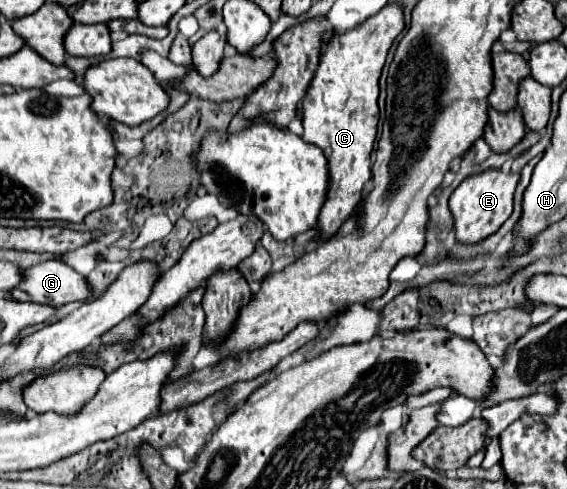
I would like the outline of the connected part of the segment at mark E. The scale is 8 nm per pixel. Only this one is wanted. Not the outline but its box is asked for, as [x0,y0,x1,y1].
[449,169,519,243]

